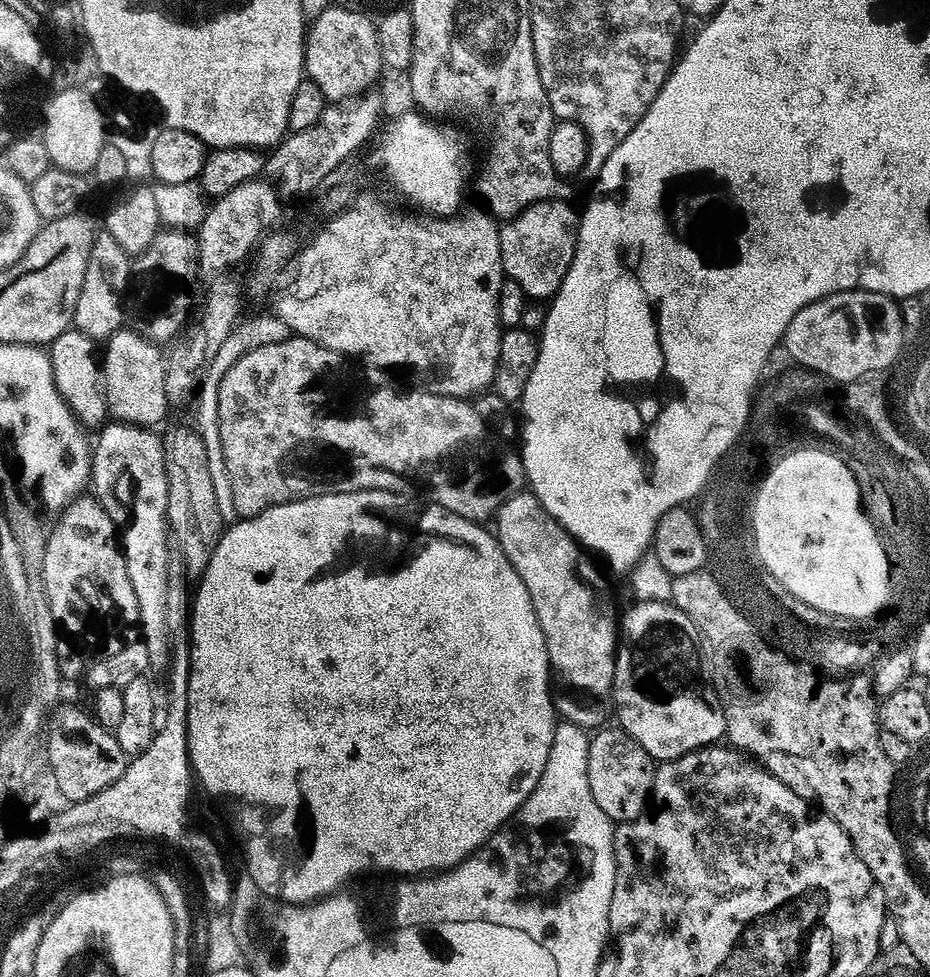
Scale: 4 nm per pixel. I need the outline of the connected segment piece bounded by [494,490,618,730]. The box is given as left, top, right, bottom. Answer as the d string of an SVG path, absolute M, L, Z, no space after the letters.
M531 490L514 493L496 511L495 524L495 538L510 566L514 566L518 578L522 578L522 586L526 586L526 594L530 594L530 602L534 602L534 614L538 618L538 626L542 626L542 638L546 638L557 717L585 730L607 725L614 712L612 683L618 643L618 612L616 616L612 609L612 596L608 593L603 574L596 569L595 562L591 560L593 557L544 509Z

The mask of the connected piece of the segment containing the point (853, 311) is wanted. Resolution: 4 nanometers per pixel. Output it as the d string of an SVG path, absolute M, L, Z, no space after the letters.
M851 288L824 296L798 310L786 330L782 347L801 369L813 368L832 380L847 382L895 363L892 356L900 346L901 326L900 306L893 297Z

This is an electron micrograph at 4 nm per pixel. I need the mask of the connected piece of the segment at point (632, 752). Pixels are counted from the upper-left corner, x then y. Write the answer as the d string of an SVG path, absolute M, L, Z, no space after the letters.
M604 726L591 733L588 745L588 777L594 802L614 822L638 818L645 812L652 795L652 783L657 765L652 756L634 742L629 732L619 726Z

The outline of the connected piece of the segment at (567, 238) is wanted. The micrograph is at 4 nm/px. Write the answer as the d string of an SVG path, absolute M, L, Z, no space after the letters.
M543 200L537 204L531 204L526 210L522 210L512 219L505 220L499 225L505 277L518 282L518 286L522 286L525 296L531 299L544 302L555 296L562 286L562 278L566 278L566 274L570 270L570 262L574 262L580 217L577 209L572 209L570 205L568 200Z

